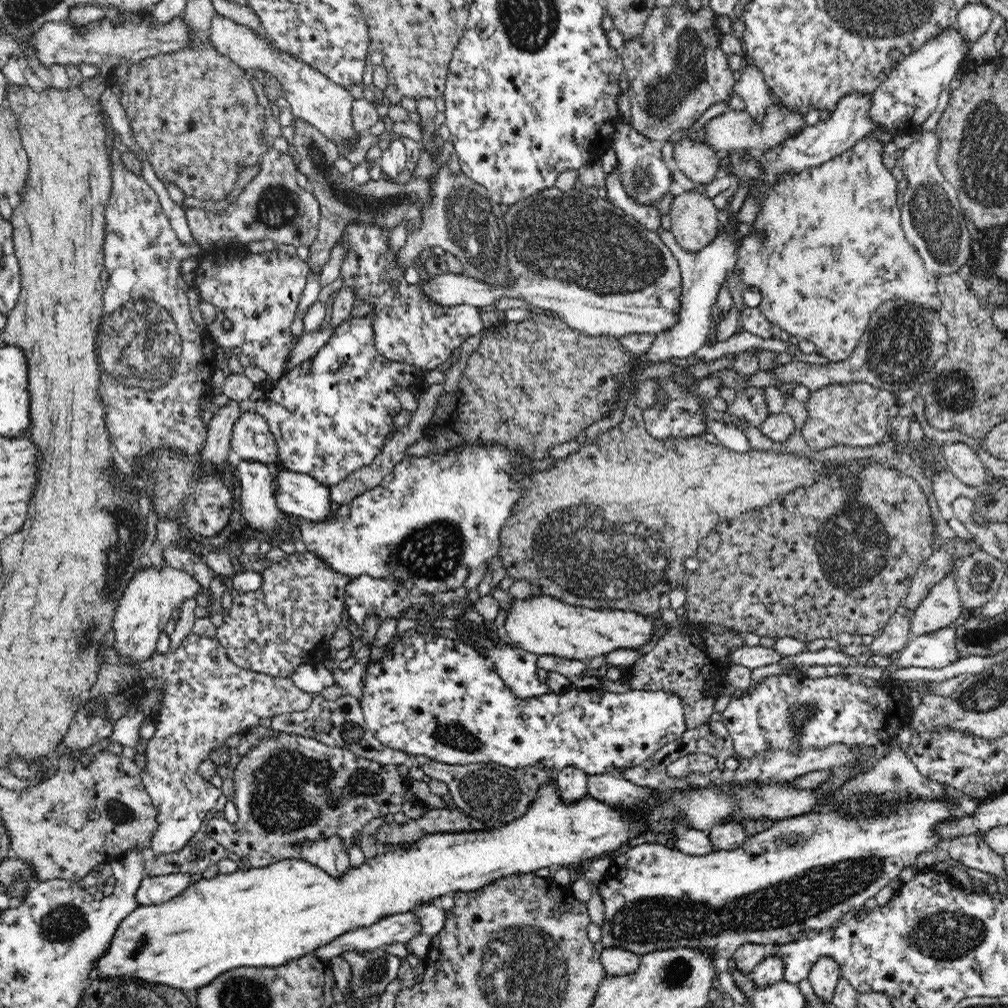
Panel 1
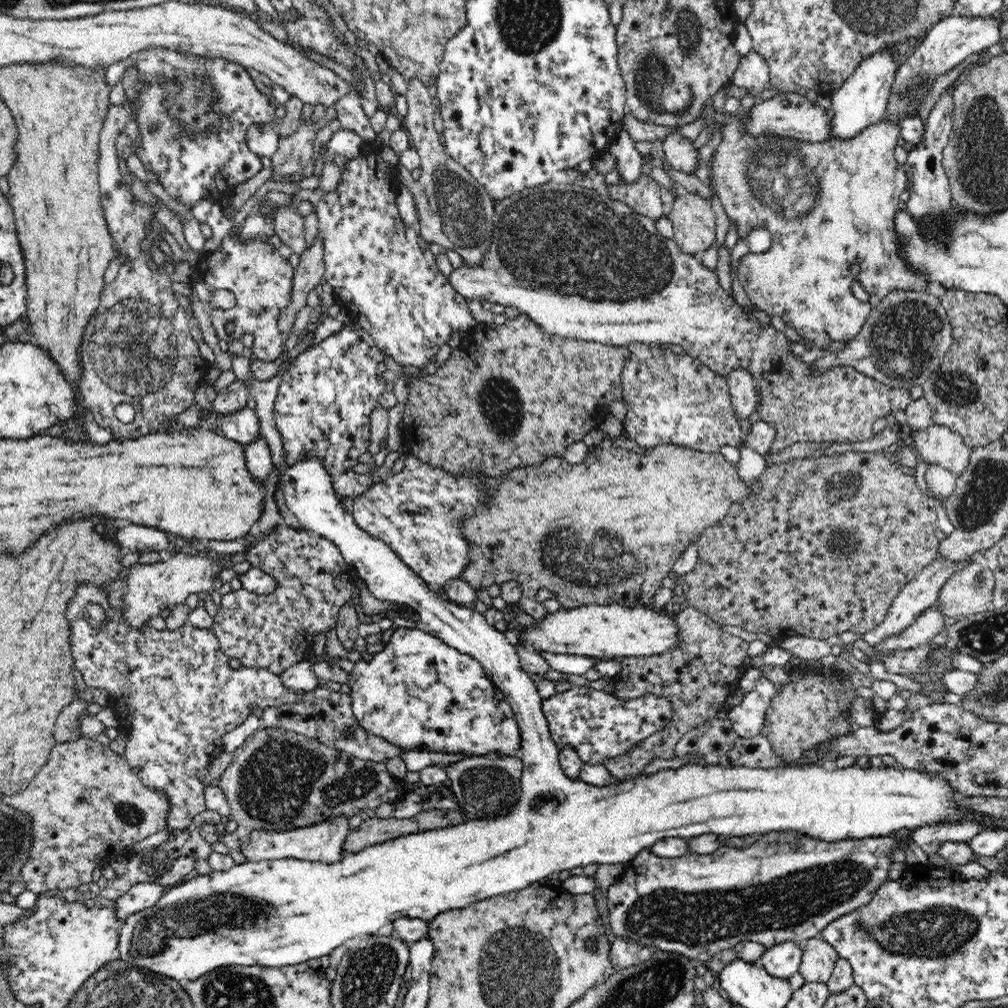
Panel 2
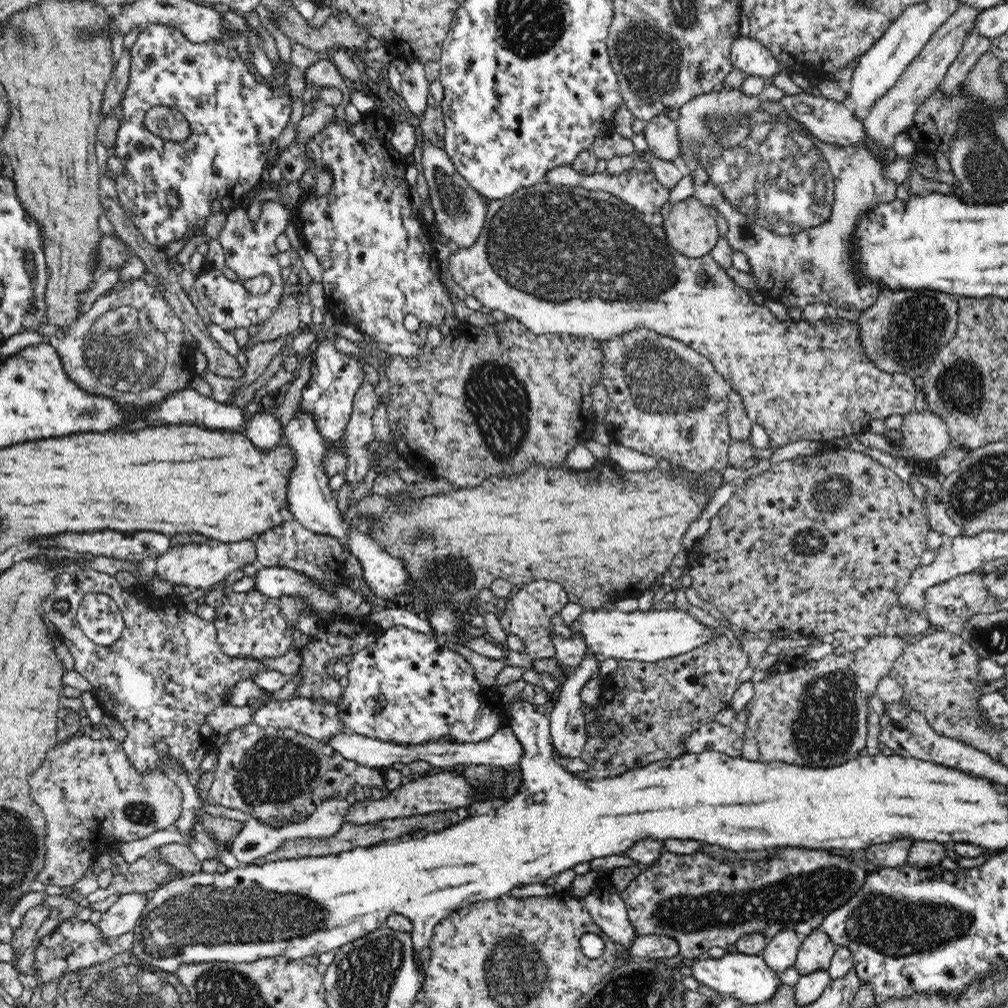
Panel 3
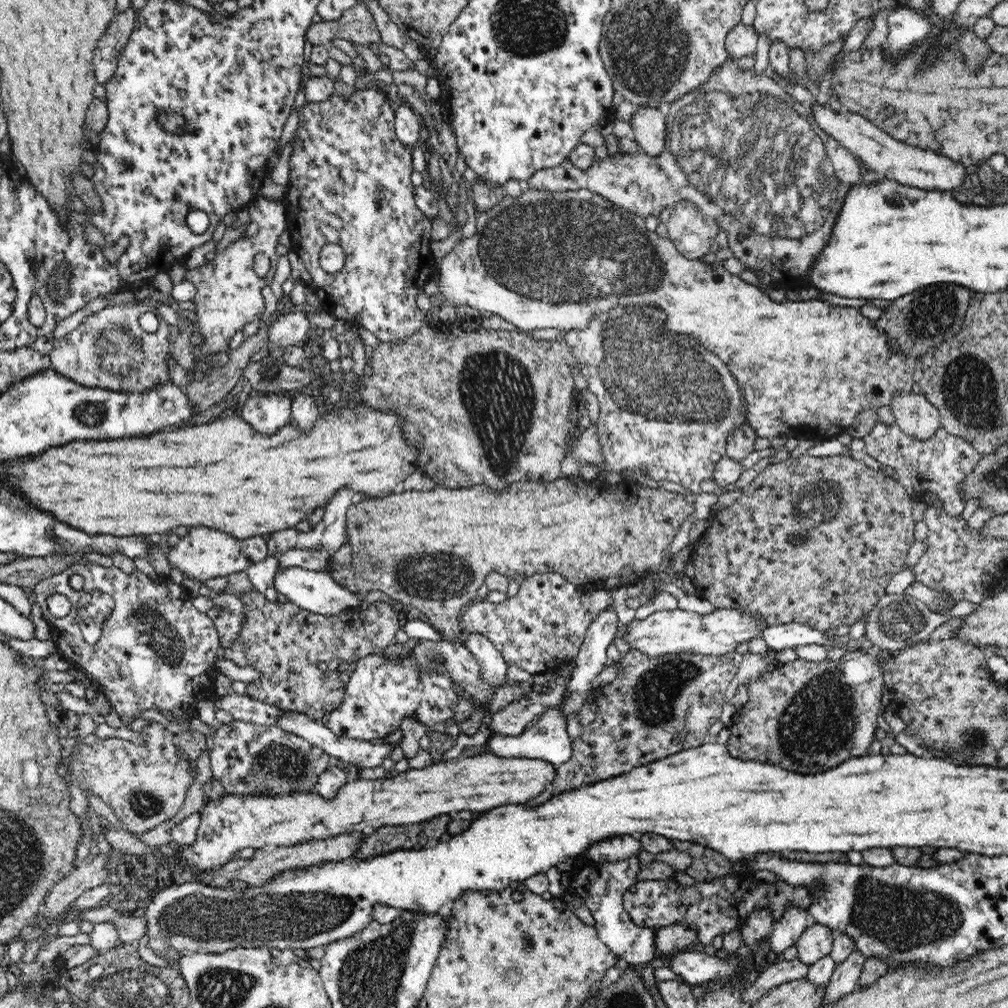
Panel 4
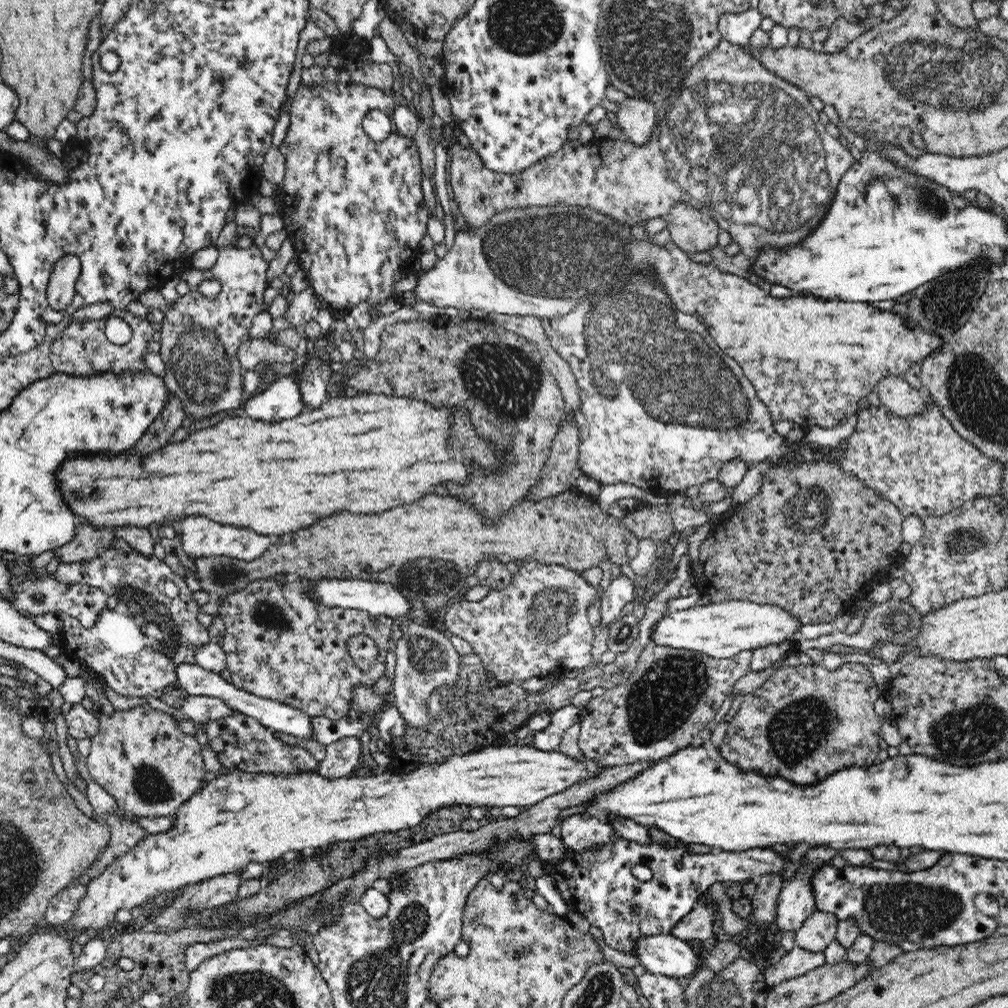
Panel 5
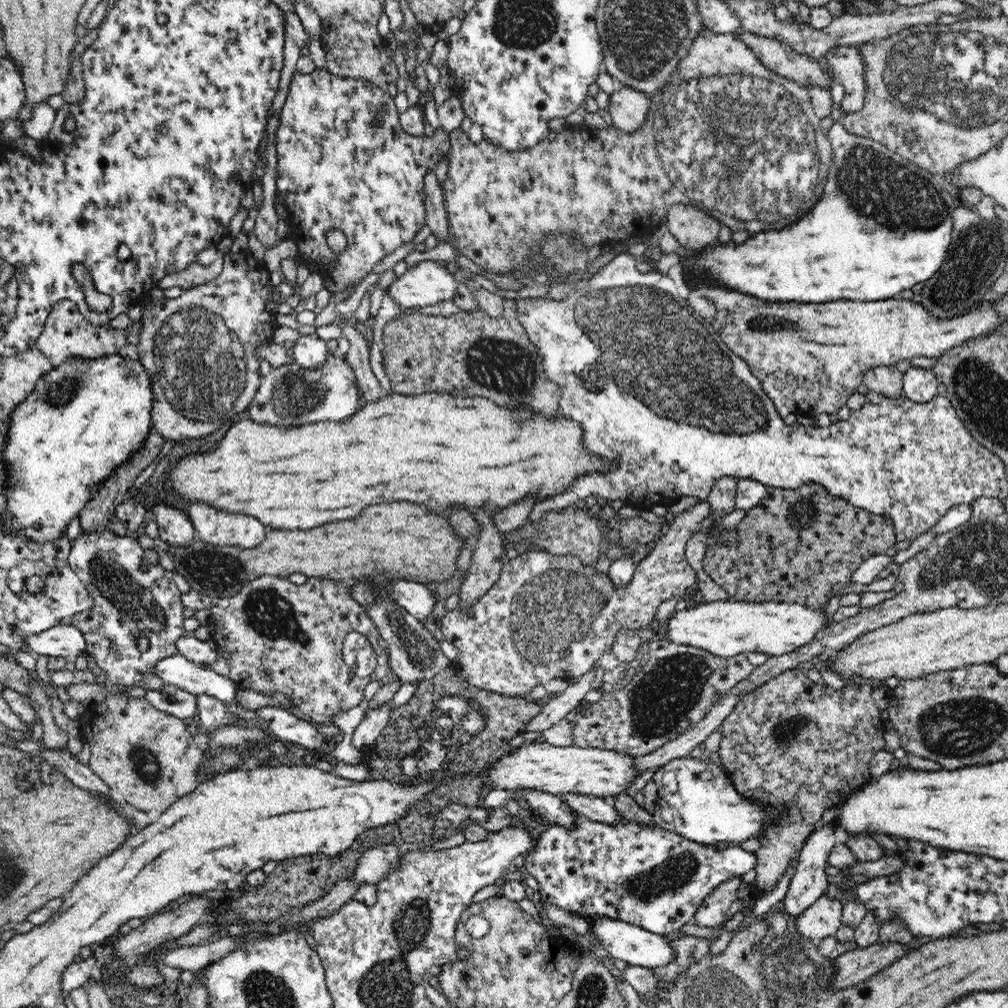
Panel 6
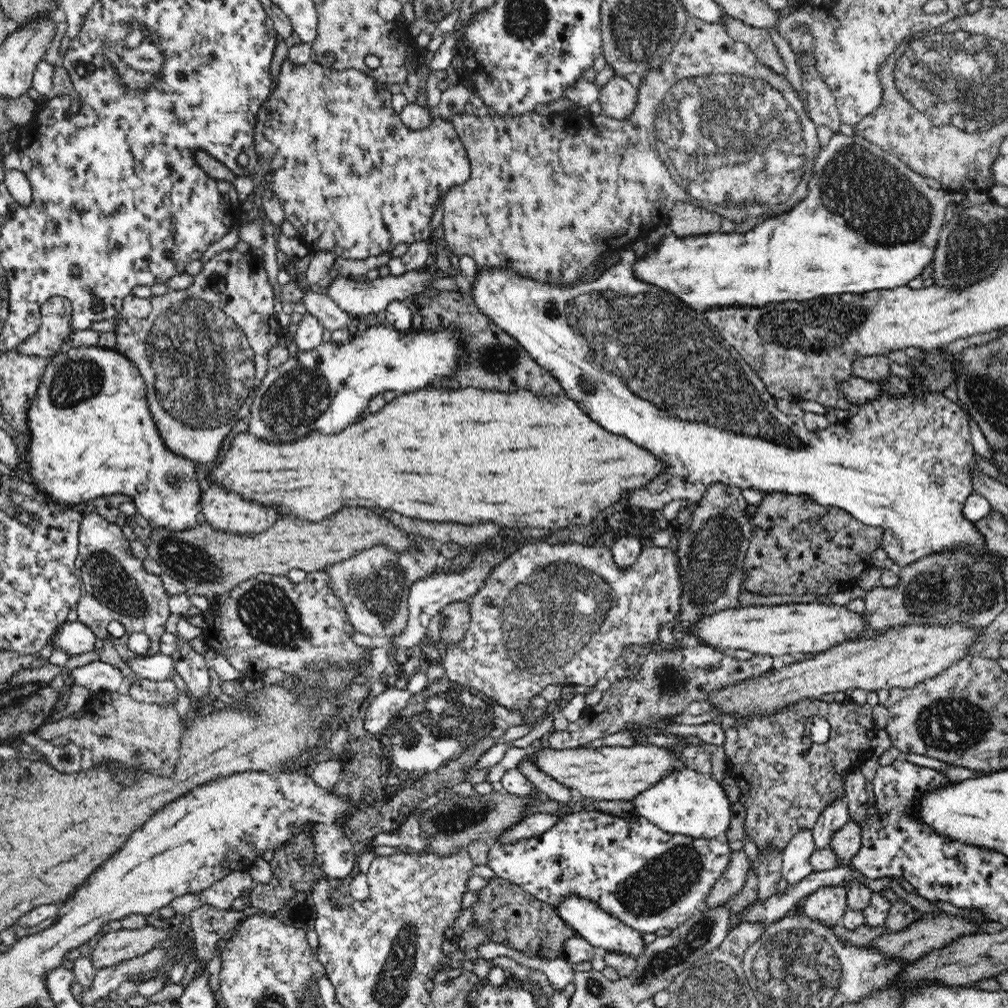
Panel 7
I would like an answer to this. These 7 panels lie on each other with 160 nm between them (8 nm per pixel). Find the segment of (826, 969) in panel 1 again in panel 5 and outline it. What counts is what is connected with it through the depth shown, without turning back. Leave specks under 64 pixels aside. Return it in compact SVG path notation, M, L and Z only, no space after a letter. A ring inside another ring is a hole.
M814 911L804 922L802 928L795 932L795 944L810 952L825 952L826 947L835 940L838 919L830 913Z

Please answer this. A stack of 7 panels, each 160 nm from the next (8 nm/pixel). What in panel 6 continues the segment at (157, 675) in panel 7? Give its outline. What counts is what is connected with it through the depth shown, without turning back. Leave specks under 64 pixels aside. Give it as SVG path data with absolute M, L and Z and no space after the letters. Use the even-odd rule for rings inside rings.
M174 655L170 658L159 660L155 666L155 672L164 680L166 685L176 686L182 690L186 690L190 694L212 696L224 704L236 704L236 692L238 688L236 683L229 677L216 673L210 666L202 665L188 660L185 656Z

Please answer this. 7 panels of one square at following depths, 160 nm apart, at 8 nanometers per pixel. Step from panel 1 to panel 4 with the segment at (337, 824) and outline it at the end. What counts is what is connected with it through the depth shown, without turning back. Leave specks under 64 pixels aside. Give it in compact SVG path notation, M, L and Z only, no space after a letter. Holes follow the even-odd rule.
M230 720L230 724L216 724L218 732L211 738L210 763L212 778L220 781L226 794L241 798L310 794L315 792L319 778L330 768L330 756L304 738L279 727L246 724Z

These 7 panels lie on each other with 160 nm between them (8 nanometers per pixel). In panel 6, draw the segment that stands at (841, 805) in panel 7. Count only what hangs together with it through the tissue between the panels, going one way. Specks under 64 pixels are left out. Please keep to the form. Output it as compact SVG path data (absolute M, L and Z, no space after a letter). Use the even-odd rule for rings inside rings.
M834 821L825 824L820 830L812 832L805 840L804 847L801 849L794 866L794 876L788 882L788 890L782 898L782 912L793 918L798 918L807 908L810 908L822 895L828 886L828 875L826 875L826 868L828 868L828 858L830 852L837 846L836 827Z

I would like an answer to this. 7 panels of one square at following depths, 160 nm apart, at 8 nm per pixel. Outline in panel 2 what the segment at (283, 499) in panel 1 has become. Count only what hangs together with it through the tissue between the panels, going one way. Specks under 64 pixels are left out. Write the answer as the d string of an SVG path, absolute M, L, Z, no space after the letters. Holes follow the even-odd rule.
M306 459L298 461L295 465L287 467L283 472L283 497L288 509L297 517L297 520L302 523L303 528L308 532L317 534L320 537L328 539L337 547L343 559L348 566L354 570L356 577L361 577L367 584L369 591L378 598L378 600L388 600L388 602L397 602L401 606L412 606L415 608L416 614L419 615L420 621L417 622L417 628L425 633L431 634L440 640L443 640L448 646L456 648L458 652L463 652L475 658L483 664L483 667L489 675L493 676L495 685L501 691L501 694L511 704L512 711L516 714L516 721L520 725L520 735L522 735L522 748L520 748L519 758L524 761L522 774L522 796L516 802L514 808L506 815L494 817L488 820L478 820L467 817L466 821L449 826L446 828L432 829L427 831L415 832L409 835L404 835L392 840L367 846L364 850L358 853L346 853L344 860L338 864L324 864L322 862L310 862L308 860L297 860L296 858L282 858L279 860L262 860L261 862L247 861L246 864L240 864L227 870L226 872L214 871L206 875L194 874L192 877L183 880L175 886L169 886L168 890L160 897L160 900L142 910L132 912L126 916L124 922L121 923L119 931L118 950L120 959L126 964L136 965L138 968L152 971L174 979L179 980L198 980L200 976L208 974L210 970L220 969L238 965L241 967L249 967L258 965L261 967L280 968L293 964L300 964L312 960L312 958L320 958L320 956L328 956L334 948L342 946L342 944L350 944L357 939L375 935L384 924L393 923L402 917L421 918L422 920L432 920L440 912L450 910L450 908L466 908L468 904L484 900L496 894L508 894L508 892L516 892L530 886L543 879L545 876L550 876L552 872L562 872L562 870L570 870L576 867L586 867L590 864L624 864L628 863L636 857L636 854L644 848L652 848L659 840L664 840L672 837L693 839L694 837L703 834L720 834L724 836L746 836L750 834L757 836L764 832L780 832L780 830L798 830L802 834L818 838L818 840L844 840L844 838L868 838L868 836L886 836L892 834L896 830L908 828L914 830L916 826L926 826L926 824L936 824L936 822L944 822L944 820L958 820L964 816L983 816L983 813L964 813L960 809L956 809L954 799L957 794L952 788L941 780L938 776L927 774L916 770L904 769L900 766L870 767L862 769L853 767L852 765L842 770L836 770L830 766L822 767L780 767L779 769L763 769L763 768L748 768L743 766L730 766L728 768L722 765L702 765L699 762L692 764L683 764L676 770L659 770L654 776L637 776L627 780L620 781L618 786L591 786L580 780L569 780L564 774L563 768L559 764L559 749L552 741L548 722L545 720L542 711L542 700L537 689L537 684L530 677L532 674L526 672L521 667L520 655L516 647L506 639L502 629L497 626L492 626L486 621L486 617L481 612L476 612L469 609L465 605L452 603L450 600L445 600L441 597L436 589L428 586L424 580L420 578L410 567L407 567L402 559L390 548L386 543L378 540L375 536L368 534L362 530L355 521L354 514L346 512L343 501L340 496L334 491L332 486L333 478L328 473L324 465L318 459Z

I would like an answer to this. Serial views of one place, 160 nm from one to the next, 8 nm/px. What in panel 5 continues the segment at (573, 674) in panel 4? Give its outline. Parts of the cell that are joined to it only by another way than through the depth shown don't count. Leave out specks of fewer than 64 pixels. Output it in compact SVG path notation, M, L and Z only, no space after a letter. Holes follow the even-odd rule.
M624 575L615 576L602 595L599 608L599 626L609 628L619 620L622 608L628 602L634 601L637 595L634 592L635 585Z

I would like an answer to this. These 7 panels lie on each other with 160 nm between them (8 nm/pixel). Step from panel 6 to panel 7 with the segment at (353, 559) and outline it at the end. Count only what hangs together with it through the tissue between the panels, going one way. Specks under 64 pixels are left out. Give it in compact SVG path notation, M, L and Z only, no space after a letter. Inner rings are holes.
M342 508L336 516L320 522L301 520L296 516L279 518L266 530L255 535L232 535L220 533L206 522L198 523L193 529L173 531L165 528L150 529L150 538L142 540L147 548L147 557L156 560L163 572L182 582L190 595L199 594L213 601L216 597L230 592L238 584L259 574L287 576L292 568L304 572L325 571L336 563L351 559L355 554L372 547L384 546L388 551L405 553L410 549L421 551L417 535L406 532L399 524L394 524L388 517L376 514L366 508Z

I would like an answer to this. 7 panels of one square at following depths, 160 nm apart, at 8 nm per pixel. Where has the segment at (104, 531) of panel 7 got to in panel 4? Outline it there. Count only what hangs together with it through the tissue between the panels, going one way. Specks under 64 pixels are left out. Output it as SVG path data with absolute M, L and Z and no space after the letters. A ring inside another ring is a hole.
M73 563L62 572L35 584L32 591L43 618L50 626L53 642L59 650L58 653L70 665L84 670L88 675L90 674L92 681L98 684L102 694L111 702L113 711L121 717L127 728L131 723L140 719L140 715L149 710L156 710L163 716L164 712L168 712L172 714L173 718L186 721L197 715L197 704L200 700L218 700L219 696L216 695L212 685L218 674L215 665L216 660L218 660L216 650L220 647L217 628L207 614L196 609L186 593L186 589L176 585L169 577L164 577L160 581L152 581L140 571L135 571L134 574L126 574L115 566L105 567L96 563L89 565ZM72 574L84 576L85 584L82 591L74 591L68 586L68 578ZM90 591L105 592L115 600L114 610L105 622L102 636L93 646L83 639L77 621L79 600L84 593ZM50 594L68 596L72 608L66 617L56 618L48 612L46 598Z

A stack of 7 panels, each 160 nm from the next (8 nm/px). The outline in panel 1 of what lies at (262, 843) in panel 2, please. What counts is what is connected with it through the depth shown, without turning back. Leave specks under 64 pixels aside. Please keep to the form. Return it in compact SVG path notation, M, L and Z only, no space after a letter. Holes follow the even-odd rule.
M330 837L315 843L308 841L302 845L302 859L324 870L332 878L341 879L351 868L349 852L340 837Z

